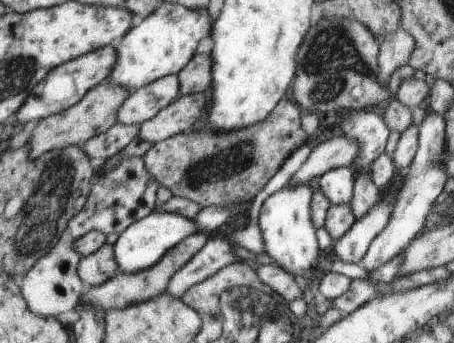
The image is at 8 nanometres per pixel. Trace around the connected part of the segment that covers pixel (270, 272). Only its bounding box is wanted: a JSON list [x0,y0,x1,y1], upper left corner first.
[255,263,303,303]

